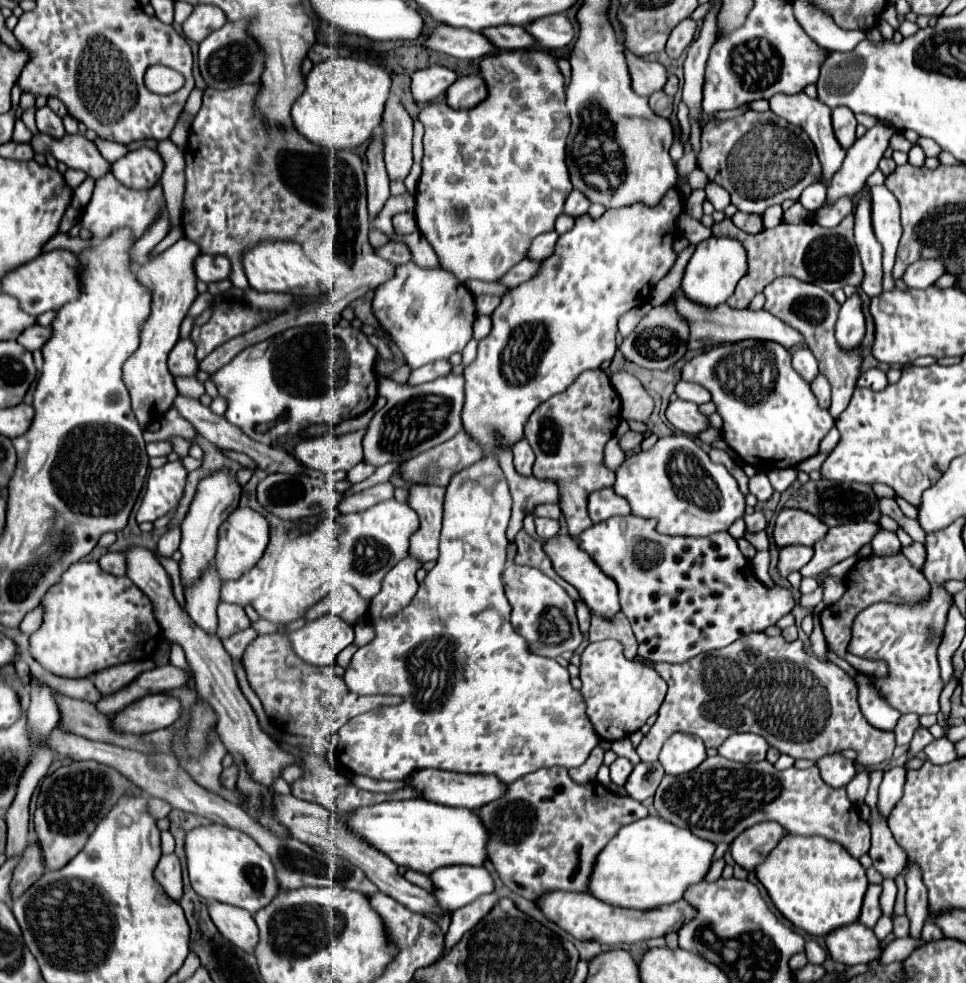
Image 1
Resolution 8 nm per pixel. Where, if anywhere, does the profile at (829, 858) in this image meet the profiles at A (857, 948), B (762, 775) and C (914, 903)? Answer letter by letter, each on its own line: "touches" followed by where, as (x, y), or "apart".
A: touches (840, 927)
B: touches (827, 839)
C: apart

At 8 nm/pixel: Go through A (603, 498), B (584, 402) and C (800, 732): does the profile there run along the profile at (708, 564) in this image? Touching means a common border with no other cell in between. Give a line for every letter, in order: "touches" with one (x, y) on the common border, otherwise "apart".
A: touches (611, 517)
B: touches (585, 529)
C: touches (701, 652)

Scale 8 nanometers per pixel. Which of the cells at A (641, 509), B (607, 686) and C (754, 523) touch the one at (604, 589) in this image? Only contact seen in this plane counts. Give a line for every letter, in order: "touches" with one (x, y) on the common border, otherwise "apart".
A: apart
B: apart
C: apart

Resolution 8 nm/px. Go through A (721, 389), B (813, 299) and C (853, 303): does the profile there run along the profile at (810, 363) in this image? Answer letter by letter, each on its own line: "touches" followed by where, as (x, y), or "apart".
A: touches (796, 371)
B: touches (814, 356)
C: apart

